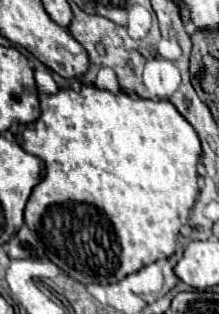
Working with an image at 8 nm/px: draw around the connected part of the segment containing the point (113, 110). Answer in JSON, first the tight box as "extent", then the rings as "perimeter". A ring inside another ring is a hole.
{"extent":[16,85,202,285],"perimeter":[[[82,85],[80,91],[60,89],[54,95],[40,93],[40,107],[42,107],[42,115],[34,123],[24,125],[16,137],[18,137],[20,147],[24,151],[40,157],[44,161],[44,167],[46,167],[46,177],[32,189],[32,195],[30,195],[28,205],[24,209],[24,223],[30,227],[34,237],[44,245],[46,257],[54,265],[58,265],[64,273],[68,273],[70,277],[80,281],[82,285],[90,285],[90,283],[102,283],[104,285],[104,283],[118,283],[126,275],[136,273],[138,269],[142,269],[144,265],[150,265],[158,259],[168,259],[170,255],[174,255],[180,227],[188,221],[190,211],[194,207],[194,201],[196,201],[196,195],[200,191],[198,189],[198,171],[196,171],[196,167],[202,161],[202,147],[200,147],[198,133],[178,113],[178,109],[166,99],[150,101],[150,99],[130,97],[126,93],[110,93],[106,89],[96,89],[94,85]]]}

